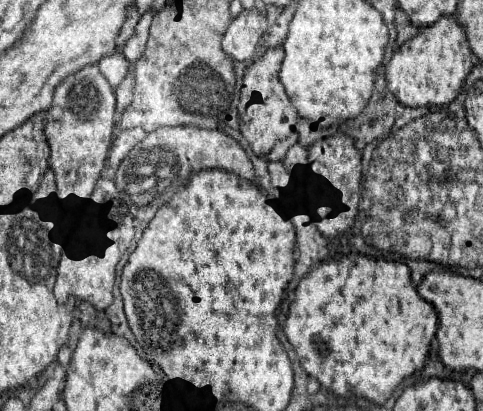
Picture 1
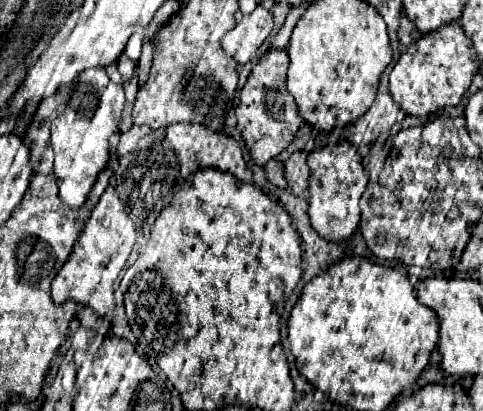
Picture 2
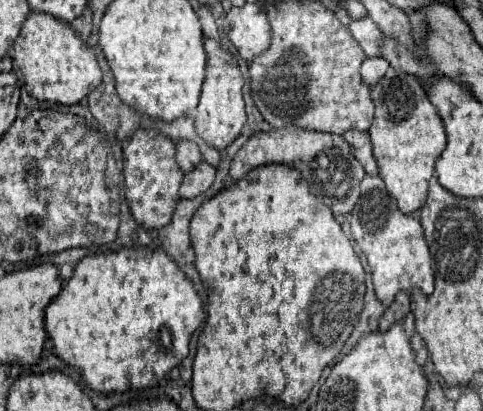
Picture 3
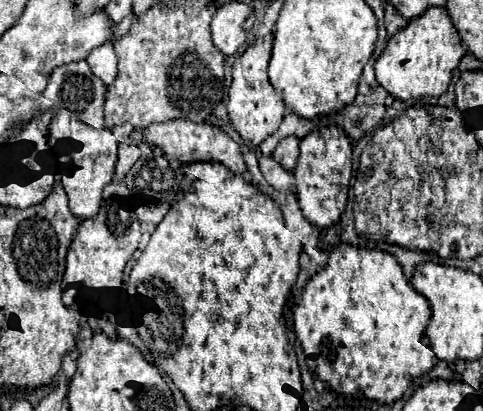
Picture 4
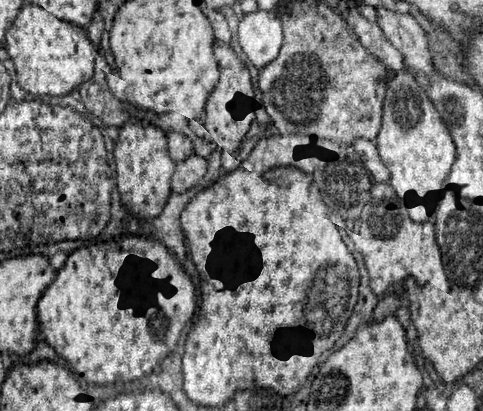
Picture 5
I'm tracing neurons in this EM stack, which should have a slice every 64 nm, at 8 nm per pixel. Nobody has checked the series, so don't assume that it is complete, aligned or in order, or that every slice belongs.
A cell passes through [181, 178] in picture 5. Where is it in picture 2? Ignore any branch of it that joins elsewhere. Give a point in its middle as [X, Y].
[274, 170]

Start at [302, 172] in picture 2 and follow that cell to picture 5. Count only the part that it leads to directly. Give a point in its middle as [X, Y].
[179, 147]

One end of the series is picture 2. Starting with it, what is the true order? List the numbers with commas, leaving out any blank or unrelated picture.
2, 1, 4, 3, 5

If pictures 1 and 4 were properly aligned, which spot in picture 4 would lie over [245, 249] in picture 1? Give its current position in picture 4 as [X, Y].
[253, 255]

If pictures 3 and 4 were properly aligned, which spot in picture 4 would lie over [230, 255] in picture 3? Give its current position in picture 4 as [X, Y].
[260, 261]

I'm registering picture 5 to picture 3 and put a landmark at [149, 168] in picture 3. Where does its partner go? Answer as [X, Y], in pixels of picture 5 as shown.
[140, 161]

